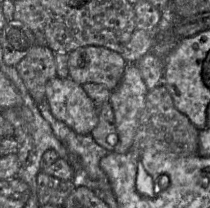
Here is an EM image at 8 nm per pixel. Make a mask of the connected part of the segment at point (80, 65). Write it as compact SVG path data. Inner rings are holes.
M89 45L68 53L69 77L79 85L97 83L113 91L127 65L123 56L103 46Z

